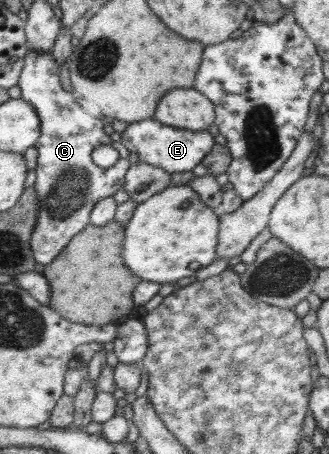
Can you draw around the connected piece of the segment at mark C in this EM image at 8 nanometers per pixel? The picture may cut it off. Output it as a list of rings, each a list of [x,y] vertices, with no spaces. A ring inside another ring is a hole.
[[[29,48],[18,80],[21,99],[37,111],[40,120],[41,134],[35,143],[38,153],[33,186],[40,210],[37,211],[30,249],[36,262],[43,265],[53,262],[53,258],[90,224],[90,214],[97,202],[124,188],[125,175],[130,167],[127,159],[130,152],[120,140],[114,142],[103,131],[105,122],[87,114],[74,101],[72,92],[62,88],[60,70],[51,49],[37,51]],[[101,144],[112,145],[119,153],[119,160],[111,168],[101,168],[93,162],[93,149]]]

